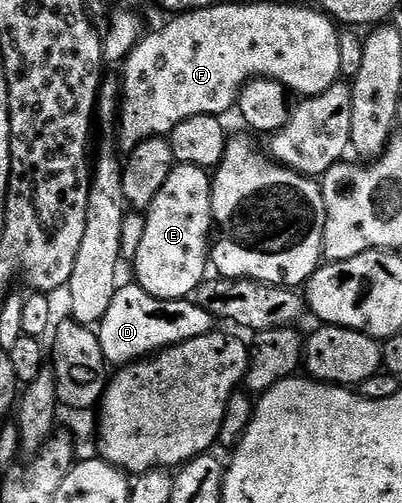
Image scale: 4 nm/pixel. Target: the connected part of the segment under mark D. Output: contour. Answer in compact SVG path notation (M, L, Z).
M134 282L118 288L115 298L111 298L111 307L107 309L107 314L103 314L96 334L99 338L99 346L105 355L106 365L124 366L136 364L138 360L152 357L158 352L165 351L166 348L174 348L176 344L191 342L191 338L203 338L207 333L214 331L214 328L215 318L210 312L203 310L203 306L199 306L196 299L160 300L147 294L147 290L143 290Z

